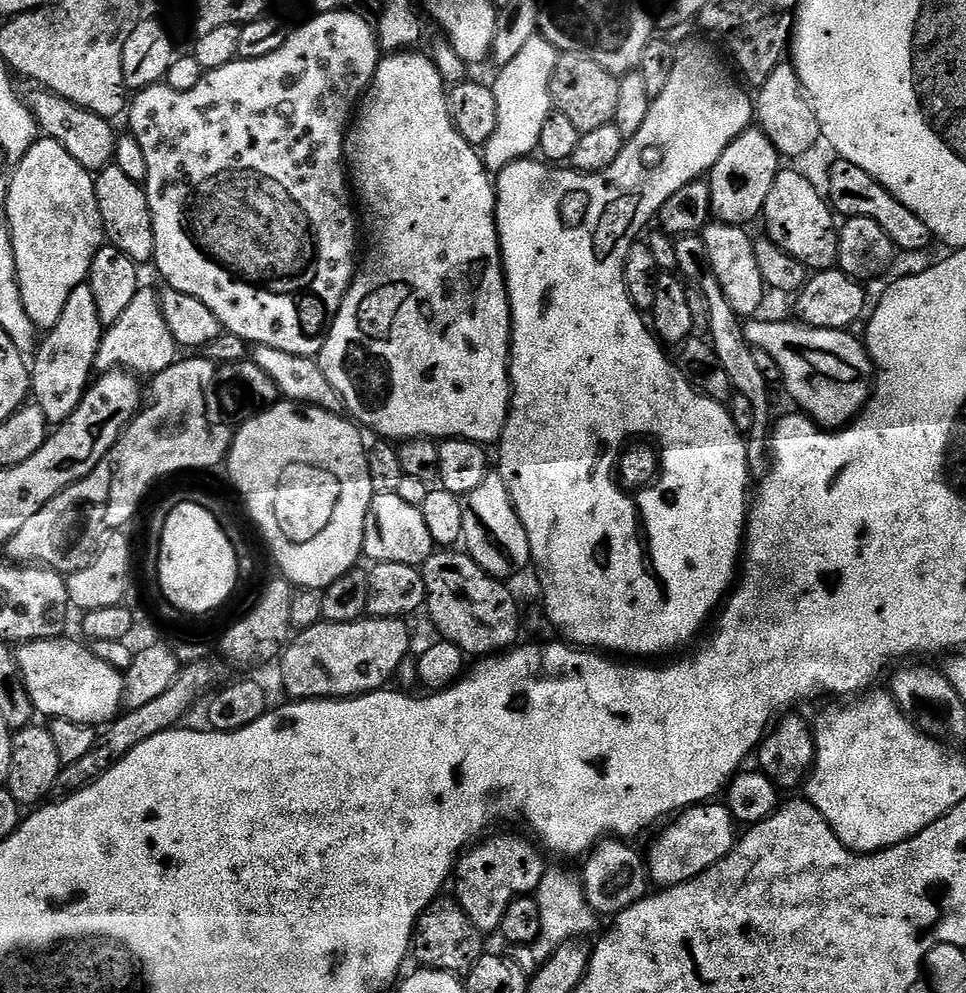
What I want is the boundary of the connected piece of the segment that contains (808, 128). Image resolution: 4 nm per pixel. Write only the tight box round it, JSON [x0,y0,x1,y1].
[754,62,822,157]

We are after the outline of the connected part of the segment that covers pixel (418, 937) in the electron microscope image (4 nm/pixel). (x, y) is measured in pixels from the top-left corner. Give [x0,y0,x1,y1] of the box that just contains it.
[412,898,485,977]

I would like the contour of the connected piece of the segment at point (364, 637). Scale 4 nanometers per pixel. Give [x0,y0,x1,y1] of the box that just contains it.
[279,618,412,701]

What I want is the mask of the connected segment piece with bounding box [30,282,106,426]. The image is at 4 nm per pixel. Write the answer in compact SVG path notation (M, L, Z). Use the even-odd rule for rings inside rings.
M86 282L79 284L66 300L62 317L45 335L45 340L43 337L30 368L31 395L34 402L43 410L50 426L58 426L64 422L81 404L90 386L90 374L93 375L105 331L101 319L98 318L94 292Z

